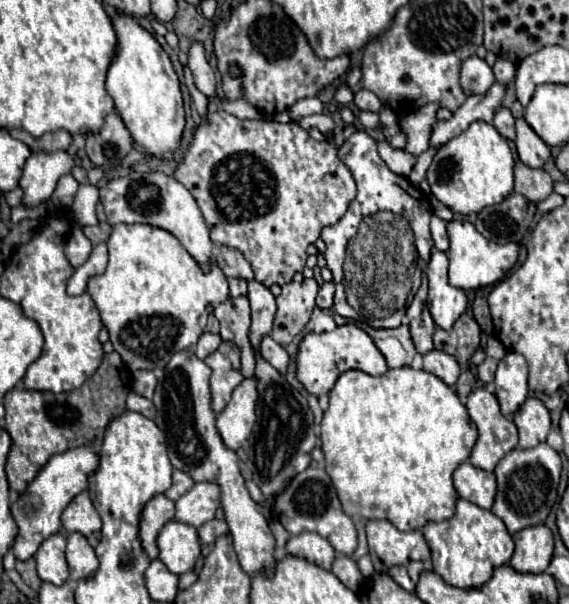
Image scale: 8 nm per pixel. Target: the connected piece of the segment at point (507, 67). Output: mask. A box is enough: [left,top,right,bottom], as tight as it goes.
[494,58,516,84]

